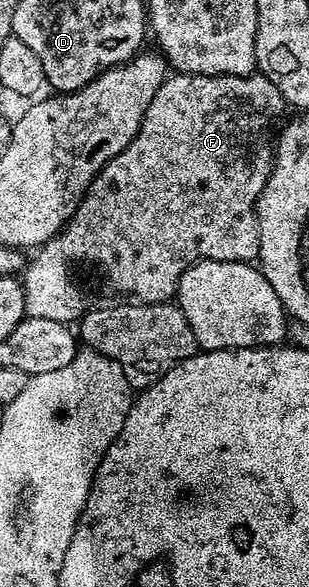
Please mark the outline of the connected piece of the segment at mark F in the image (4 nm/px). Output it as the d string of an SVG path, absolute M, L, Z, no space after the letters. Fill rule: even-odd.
M257 72L248 76L196 76L195 74L171 73L166 81L160 84L156 96L152 96L152 104L148 104L148 112L144 112L144 120L140 124L136 136L128 144L128 148L124 148L124 152L115 156L91 180L86 195L82 197L81 204L76 208L74 215L66 221L66 227L56 237L50 238L40 247L42 266L27 265L21 271L22 299L27 315L32 318L74 324L86 313L88 309L86 294L78 287L78 282L74 279L73 272L70 271L70 265L73 262L98 262L103 276L110 281L111 288L119 290L122 294L131 294L134 297L131 299L137 300L139 303L171 301L178 293L180 276L199 258L253 263L258 256L258 216L256 213L258 197L274 165L278 117L281 116L282 110L286 109L287 105L282 99L280 88L276 88L276 84L272 84L272 80L268 80L263 74Z

